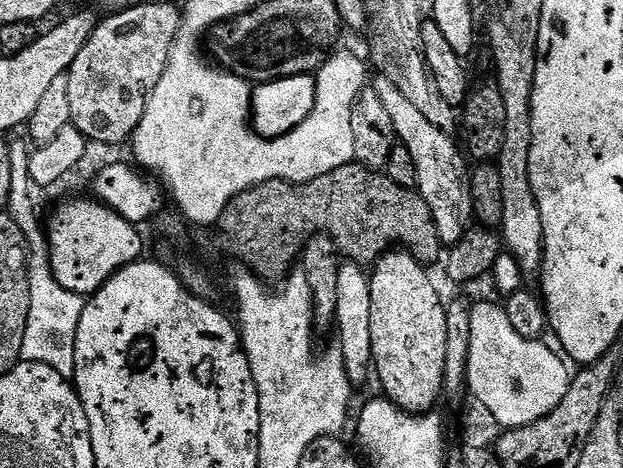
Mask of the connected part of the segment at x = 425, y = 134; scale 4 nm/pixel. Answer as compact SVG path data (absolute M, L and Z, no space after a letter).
M383 74L377 75L376 78L374 89L378 98L386 106L387 113L390 114L395 139L399 143L405 144L414 158L414 166L418 170L416 188L426 202L426 206L430 206L430 214L434 214L434 226L438 226L440 243L444 246L454 245L465 236L468 229L474 224L472 199L468 185L469 161L466 159L461 145L459 148L452 141L453 137L449 133L434 126L434 122L430 122L418 110L418 106L414 106L414 102L410 102L410 98L406 98L406 94L402 94L398 90L398 86L394 86L394 82L390 82Z

